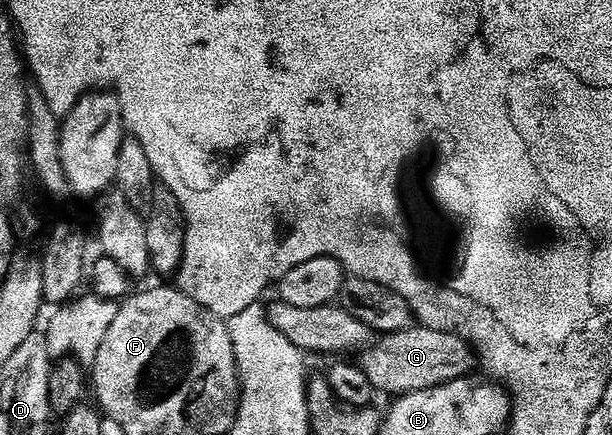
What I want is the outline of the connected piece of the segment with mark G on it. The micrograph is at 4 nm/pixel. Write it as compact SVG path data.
M420 325L407 331L396 331L394 335L382 334L360 352L359 359L360 369L367 373L367 381L371 381L374 392L386 391L392 397L435 389L456 379L464 379L473 365L475 367L475 351L467 341L458 335L436 332Z

